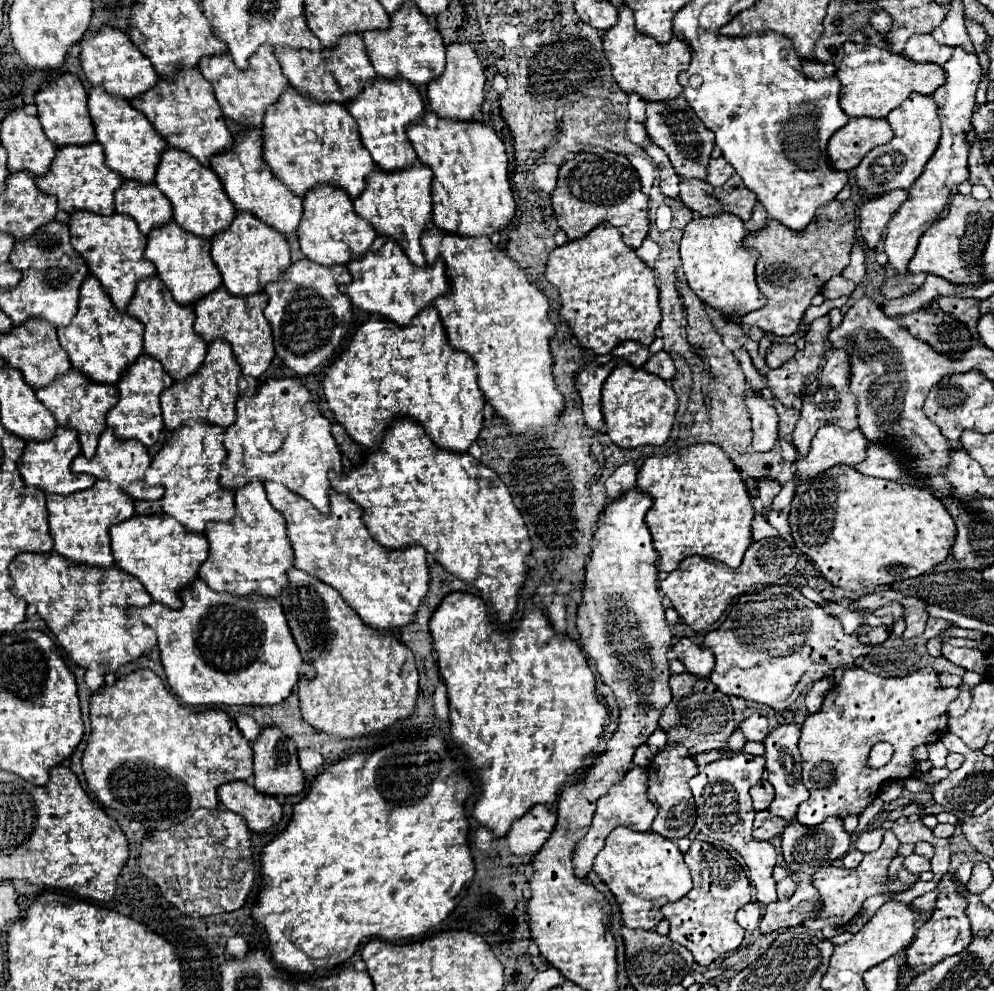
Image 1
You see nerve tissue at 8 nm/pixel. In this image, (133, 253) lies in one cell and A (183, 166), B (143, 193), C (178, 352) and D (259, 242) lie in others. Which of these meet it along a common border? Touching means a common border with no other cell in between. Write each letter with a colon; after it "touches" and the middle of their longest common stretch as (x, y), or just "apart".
A: apart
B: touches (134, 222)
C: touches (135, 289)
D: apart

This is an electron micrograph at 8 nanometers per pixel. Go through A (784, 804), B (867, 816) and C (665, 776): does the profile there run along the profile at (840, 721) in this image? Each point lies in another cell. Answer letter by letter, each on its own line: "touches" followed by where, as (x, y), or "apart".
A: touches (801, 772)
B: touches (868, 805)
C: apart

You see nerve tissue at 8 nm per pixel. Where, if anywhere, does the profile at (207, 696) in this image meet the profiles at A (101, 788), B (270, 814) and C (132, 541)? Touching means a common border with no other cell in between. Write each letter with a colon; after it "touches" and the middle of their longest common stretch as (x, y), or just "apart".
A: touches (178, 698)
B: apart
C: touches (180, 598)

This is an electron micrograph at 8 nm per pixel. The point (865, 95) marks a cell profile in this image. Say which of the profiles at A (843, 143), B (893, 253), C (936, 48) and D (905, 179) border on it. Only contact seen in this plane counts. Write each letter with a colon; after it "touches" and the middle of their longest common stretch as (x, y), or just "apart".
A: touches (867, 116)
B: touches (944, 80)
C: touches (921, 61)
D: touches (906, 97)

